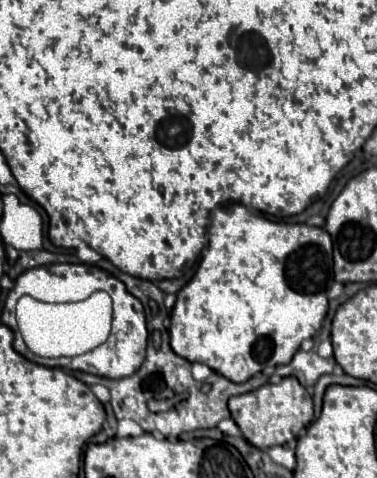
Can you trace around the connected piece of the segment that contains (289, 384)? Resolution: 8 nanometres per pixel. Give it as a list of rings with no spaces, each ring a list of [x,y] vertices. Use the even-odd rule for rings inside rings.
[[[283,377],[283,381],[277,385],[267,383],[251,393],[231,397],[229,411],[231,411],[231,417],[235,419],[235,423],[239,425],[243,437],[251,445],[255,445],[259,449],[269,449],[273,445],[289,443],[311,423],[313,399],[297,379]]]

